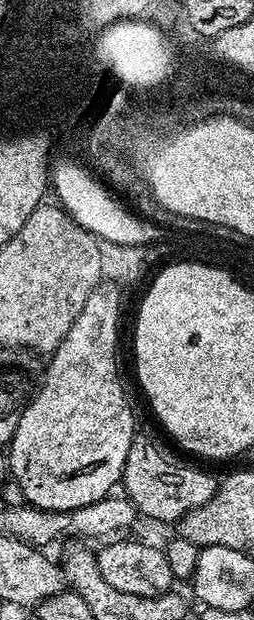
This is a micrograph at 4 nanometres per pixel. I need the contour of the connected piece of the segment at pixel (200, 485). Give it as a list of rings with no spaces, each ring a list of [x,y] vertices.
[[[142,434],[135,435],[120,481],[121,487],[126,487],[126,498],[134,503],[141,515],[143,512],[150,520],[159,520],[162,524],[171,523],[170,525],[182,520],[184,514],[188,514],[196,506],[204,506],[208,498],[218,493],[219,483],[219,477],[214,477],[202,468],[189,468],[186,464],[169,460],[152,441],[145,440]]]

